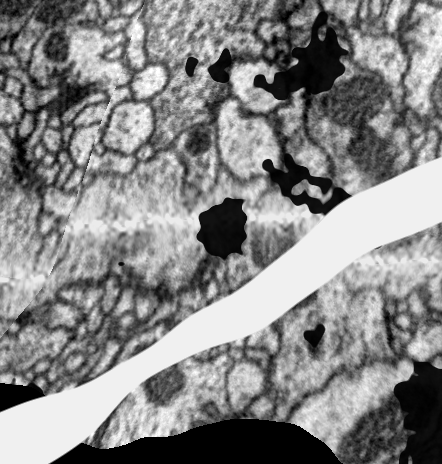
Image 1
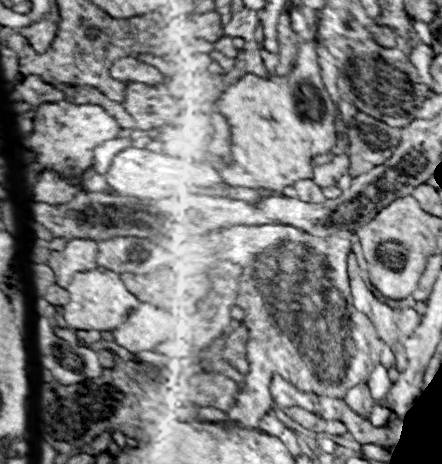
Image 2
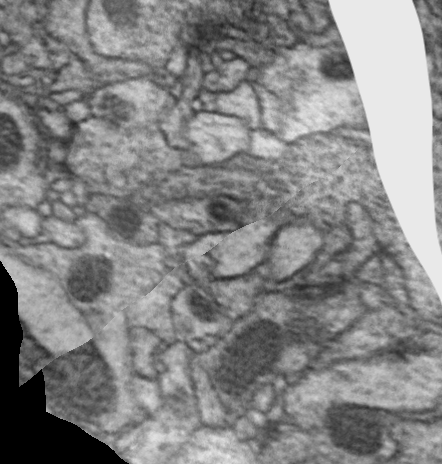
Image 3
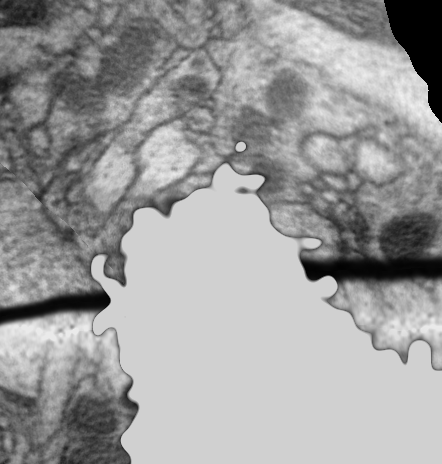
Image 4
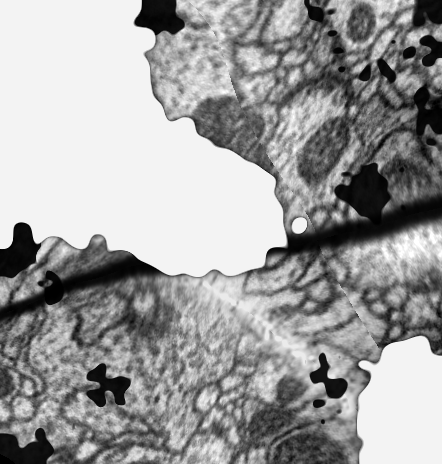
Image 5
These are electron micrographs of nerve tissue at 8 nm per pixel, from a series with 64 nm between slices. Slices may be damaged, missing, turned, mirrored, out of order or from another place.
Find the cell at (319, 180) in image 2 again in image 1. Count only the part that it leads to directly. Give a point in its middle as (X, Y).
(113, 24)

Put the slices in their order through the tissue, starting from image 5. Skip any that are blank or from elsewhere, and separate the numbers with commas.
5, 1, 4, 3, 2

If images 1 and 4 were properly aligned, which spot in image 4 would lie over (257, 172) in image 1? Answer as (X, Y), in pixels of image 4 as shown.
(182, 140)

